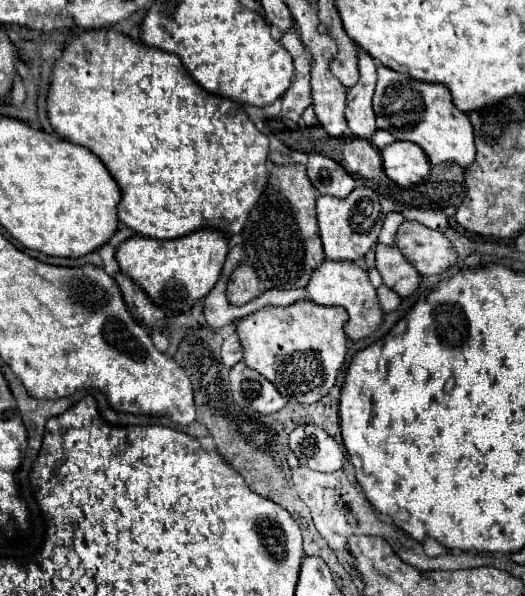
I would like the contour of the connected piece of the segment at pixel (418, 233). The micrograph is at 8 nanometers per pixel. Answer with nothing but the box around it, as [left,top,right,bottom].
[395,220,457,276]

